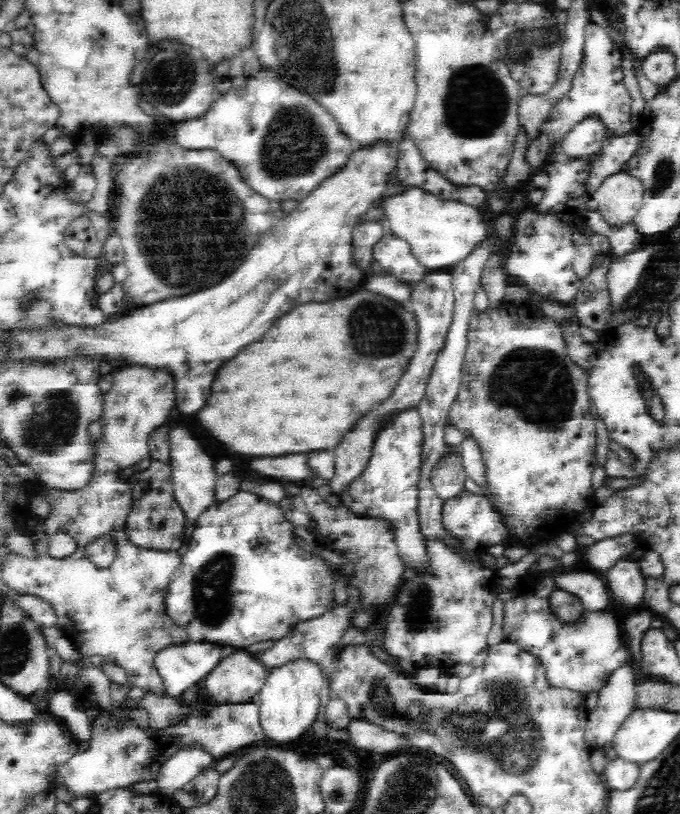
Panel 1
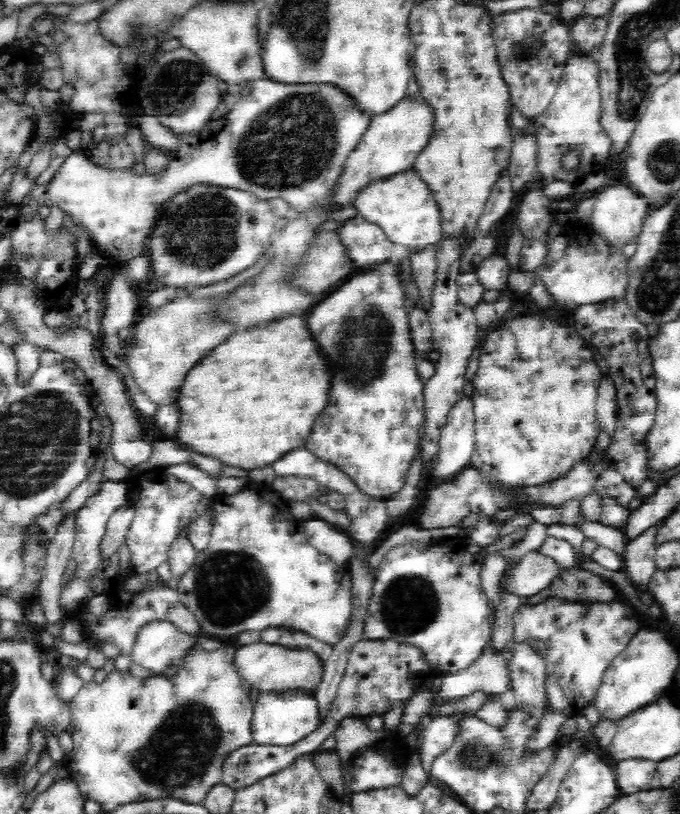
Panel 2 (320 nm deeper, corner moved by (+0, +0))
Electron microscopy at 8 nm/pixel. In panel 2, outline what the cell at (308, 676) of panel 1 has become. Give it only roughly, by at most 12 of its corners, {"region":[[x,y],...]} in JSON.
{"region":[[304,688],[260,693],[253,742],[291,745],[321,722]]}

